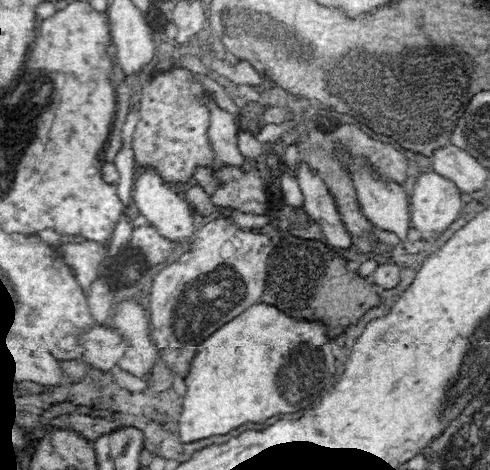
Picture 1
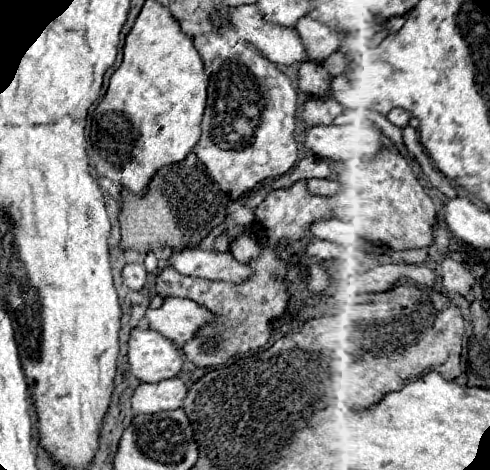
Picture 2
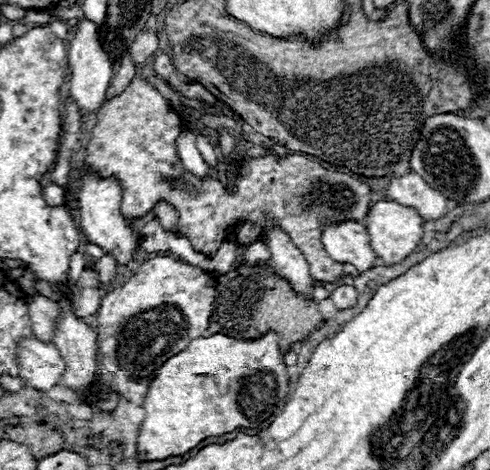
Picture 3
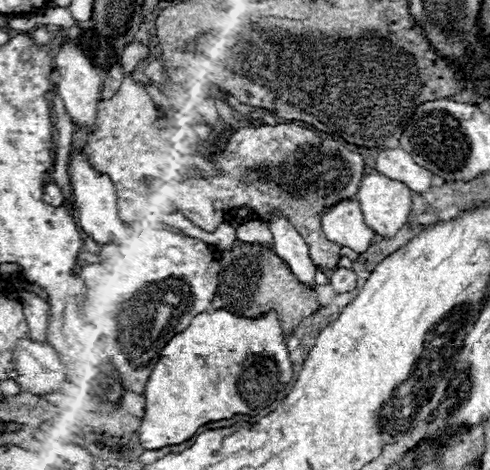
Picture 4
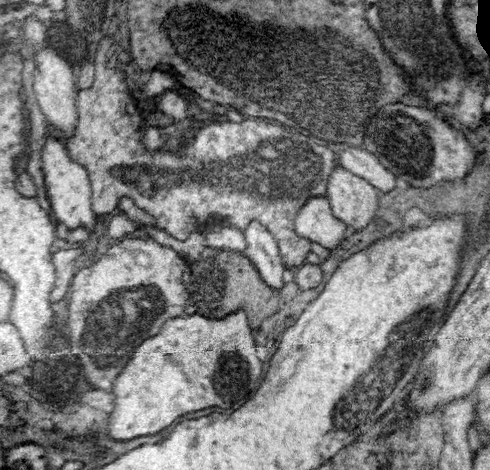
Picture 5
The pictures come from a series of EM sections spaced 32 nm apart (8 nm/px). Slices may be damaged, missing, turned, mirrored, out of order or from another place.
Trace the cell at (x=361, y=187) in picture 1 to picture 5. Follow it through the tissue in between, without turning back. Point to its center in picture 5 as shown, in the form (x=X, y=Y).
(x=315, y=220)

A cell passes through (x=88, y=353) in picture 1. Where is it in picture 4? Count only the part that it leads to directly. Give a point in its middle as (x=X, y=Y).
(x=37, y=368)

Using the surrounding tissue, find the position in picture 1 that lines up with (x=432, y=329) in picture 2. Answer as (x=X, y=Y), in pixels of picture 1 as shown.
(x=245, y=8)

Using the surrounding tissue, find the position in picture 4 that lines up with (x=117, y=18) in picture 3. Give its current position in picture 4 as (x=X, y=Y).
(x=103, y=23)

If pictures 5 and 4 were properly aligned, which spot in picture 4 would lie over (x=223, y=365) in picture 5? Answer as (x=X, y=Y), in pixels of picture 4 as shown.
(x=250, y=368)

